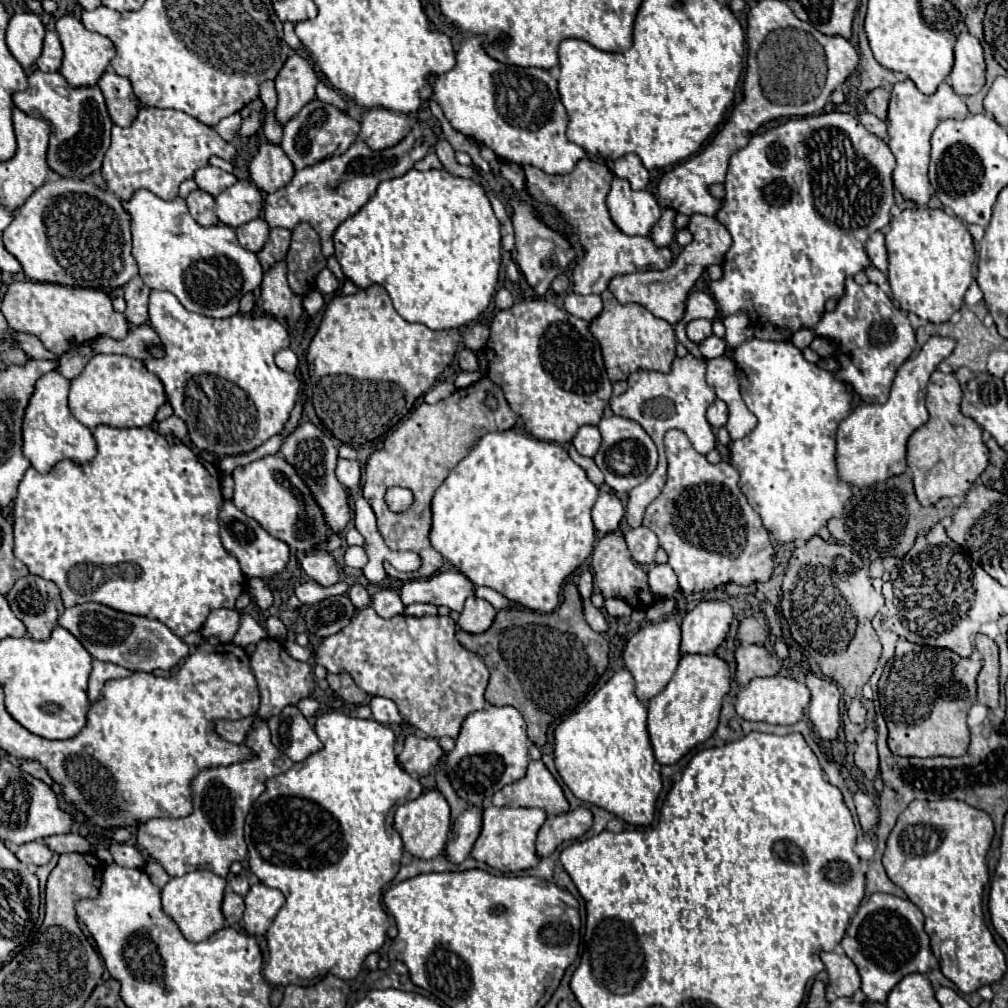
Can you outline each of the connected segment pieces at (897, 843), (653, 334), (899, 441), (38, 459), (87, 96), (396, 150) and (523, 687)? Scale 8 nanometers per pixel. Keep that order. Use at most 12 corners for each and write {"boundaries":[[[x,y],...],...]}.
{"boundaries":[[[912,801],[882,859],[962,993],[1000,981],[982,915],[994,825]],[[602,293],[590,323],[610,381],[668,373],[674,327]],[[930,337],[882,405],[858,405],[836,437],[838,479],[872,487],[906,471],[928,421],[930,373],[954,349]],[[58,371],[36,381],[24,455],[38,473],[96,455],[92,429],[68,407]],[[32,71],[14,105],[54,129],[48,165],[102,167],[112,121],[98,85]],[[428,123],[372,151],[296,171],[264,201],[270,227],[310,223],[322,253],[378,183],[410,171],[434,145]],[[576,585],[552,613],[504,609],[458,643],[528,739],[586,701],[608,643]]]}

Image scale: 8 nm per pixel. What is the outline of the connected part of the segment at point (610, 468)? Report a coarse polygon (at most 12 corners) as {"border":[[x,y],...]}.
{"border":[[598,423],[594,455],[604,483],[628,493],[656,469],[656,447],[638,423]]}

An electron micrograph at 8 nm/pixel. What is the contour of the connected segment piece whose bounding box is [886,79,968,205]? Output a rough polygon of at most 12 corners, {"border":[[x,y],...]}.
{"border":[[906,79],[888,107],[894,187],[928,203],[930,135],[968,107],[944,81],[924,95]]}

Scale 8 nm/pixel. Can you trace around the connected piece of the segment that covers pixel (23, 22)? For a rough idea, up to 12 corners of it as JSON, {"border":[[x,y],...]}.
{"border":[[36,13],[12,15],[6,43],[22,67],[42,51],[44,25]]}

